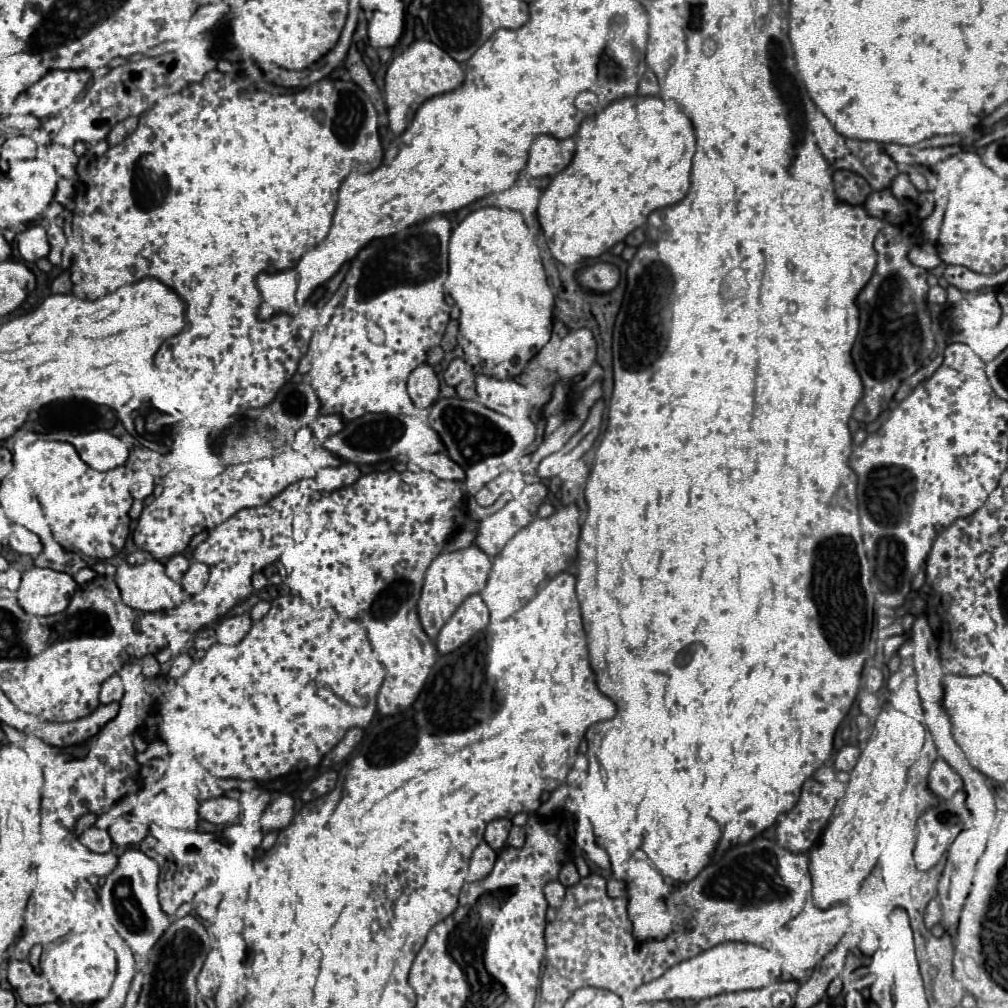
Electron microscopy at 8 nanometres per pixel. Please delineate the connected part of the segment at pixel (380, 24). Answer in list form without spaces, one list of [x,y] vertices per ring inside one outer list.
[[[376,10],[368,20],[368,40],[372,48],[394,48],[404,34],[404,14],[384,14]]]

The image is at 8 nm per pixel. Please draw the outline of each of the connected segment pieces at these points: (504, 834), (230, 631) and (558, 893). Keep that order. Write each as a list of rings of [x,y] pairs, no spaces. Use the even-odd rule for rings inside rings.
[[[508,818],[492,820],[492,822],[486,826],[484,840],[486,840],[494,850],[500,850],[500,848],[504,848],[504,844],[506,844],[506,838],[508,838],[510,828],[512,828],[512,820],[508,820]]]
[[[250,614],[230,616],[222,620],[222,624],[216,628],[216,640],[222,644],[238,644],[252,628]]]
[[[548,882],[544,886],[544,896],[546,896],[546,900],[552,908],[558,908],[564,900],[564,886],[558,884],[558,882]]]

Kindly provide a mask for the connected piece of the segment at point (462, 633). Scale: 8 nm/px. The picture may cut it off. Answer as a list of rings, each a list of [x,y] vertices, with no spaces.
[[[480,594],[468,596],[460,608],[452,614],[452,618],[444,624],[436,638],[436,646],[440,654],[450,654],[468,642],[476,632],[486,628],[490,622],[490,612]]]

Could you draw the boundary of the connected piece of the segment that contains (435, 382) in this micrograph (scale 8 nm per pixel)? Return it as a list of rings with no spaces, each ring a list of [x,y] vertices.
[[[420,364],[408,376],[408,394],[418,408],[428,408],[438,398],[440,380],[430,364]]]

